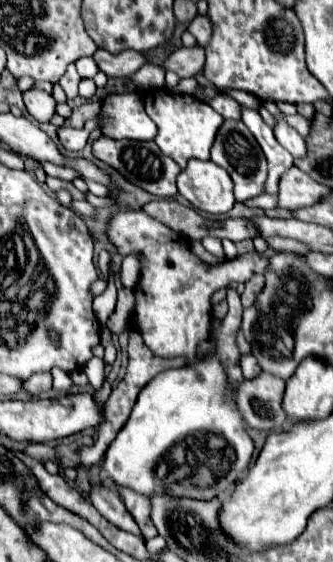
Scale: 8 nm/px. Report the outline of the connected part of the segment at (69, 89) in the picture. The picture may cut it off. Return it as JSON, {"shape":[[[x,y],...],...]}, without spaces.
{"shape":[[[75,62],[69,64],[67,72],[63,74],[63,78],[59,80],[61,88],[65,90],[67,98],[75,98],[77,96],[77,86],[79,86],[79,74],[77,74],[77,68],[75,68]]]}

